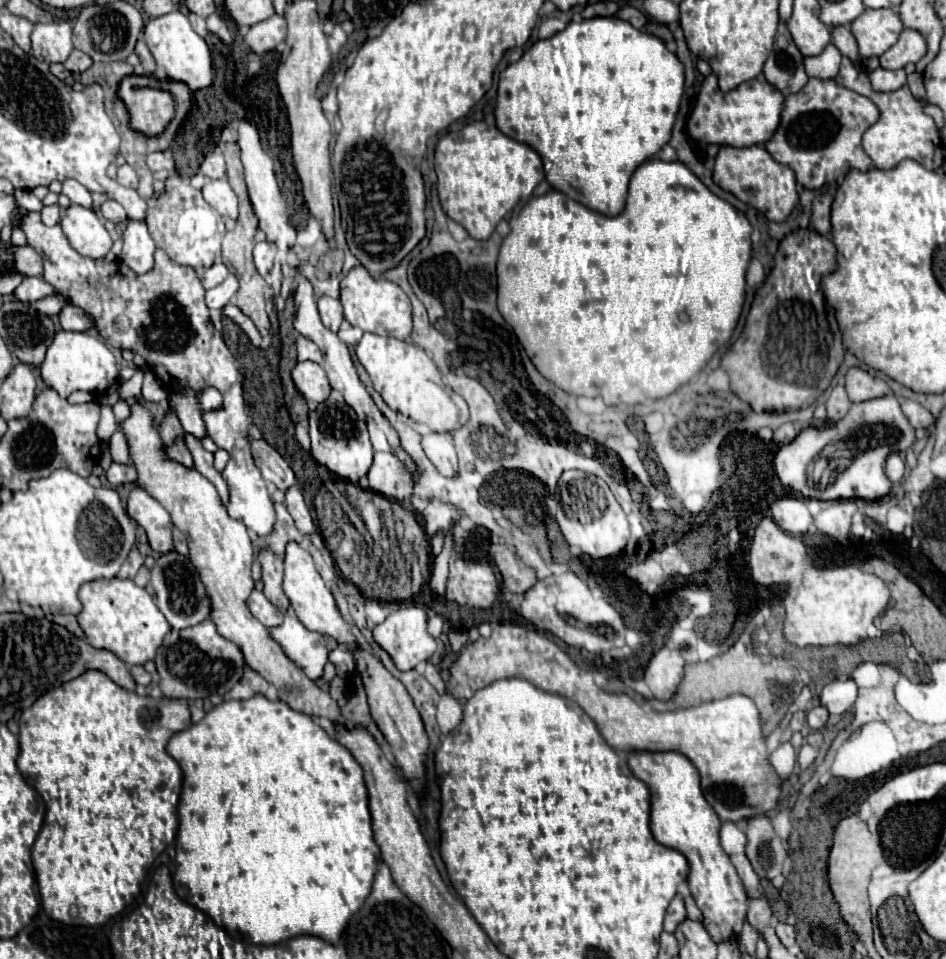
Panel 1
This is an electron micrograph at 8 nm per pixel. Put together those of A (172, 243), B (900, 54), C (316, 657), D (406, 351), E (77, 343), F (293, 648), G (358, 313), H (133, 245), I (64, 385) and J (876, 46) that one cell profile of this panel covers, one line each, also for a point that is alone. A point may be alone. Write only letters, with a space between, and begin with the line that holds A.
A
B
C F
D
E I
G
H
J

